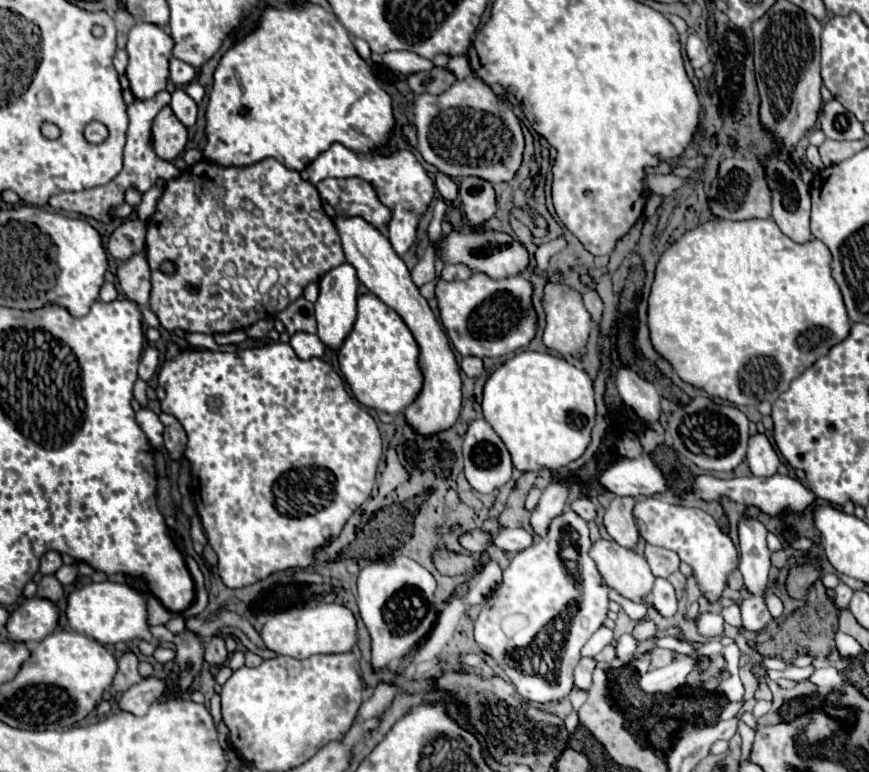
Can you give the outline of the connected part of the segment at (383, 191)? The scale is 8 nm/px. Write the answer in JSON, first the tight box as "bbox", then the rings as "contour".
{"bbox":[301,143,435,256],"contour":[[[333,143],[313,163],[309,163],[309,167],[305,167],[301,171],[301,177],[311,181],[313,185],[317,185],[321,179],[327,179],[327,177],[361,177],[367,183],[371,183],[373,189],[377,191],[377,197],[381,199],[381,203],[391,209],[391,219],[387,223],[387,235],[399,256],[406,253],[414,243],[417,225],[419,225],[423,213],[427,211],[429,203],[435,197],[434,182],[427,177],[425,169],[421,167],[417,157],[409,149],[399,149],[389,155],[377,153],[377,155],[363,157],[363,155],[343,147],[341,143]]]}

